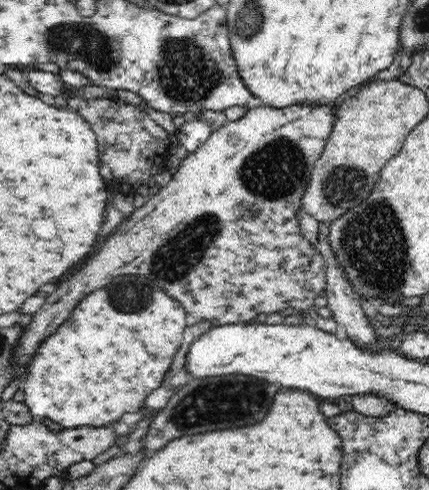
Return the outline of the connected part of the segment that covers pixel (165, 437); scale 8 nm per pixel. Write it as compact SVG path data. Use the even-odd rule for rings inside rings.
M246 375L192 379L168 399L164 408L155 413L156 416L150 422L148 434L142 446L144 450L158 451L162 450L172 438L180 438L186 434L202 434L210 430L252 426L268 414L272 398L275 398L274 394L279 392L279 387L279 385ZM202 422L210 422L210 424L202 424Z

